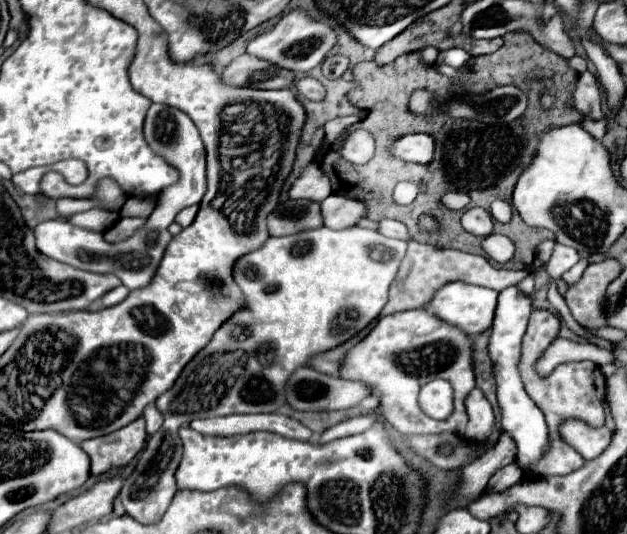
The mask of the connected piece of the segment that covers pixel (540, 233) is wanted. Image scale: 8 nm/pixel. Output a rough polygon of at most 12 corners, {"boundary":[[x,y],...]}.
{"boundary":[[517,214],[493,232],[515,244],[509,270],[531,270],[537,246],[553,232],[527,226]]}

